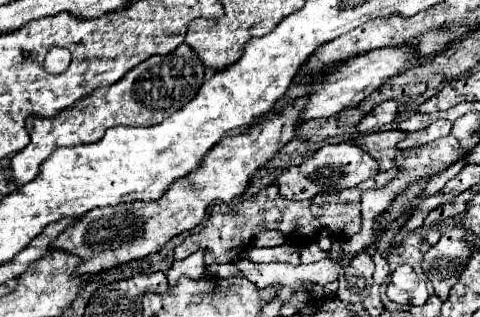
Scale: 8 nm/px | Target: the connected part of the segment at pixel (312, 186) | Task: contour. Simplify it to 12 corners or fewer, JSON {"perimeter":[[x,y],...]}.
{"perimeter":[[327,144],[277,178],[283,198],[311,200],[379,172],[359,146]]}

